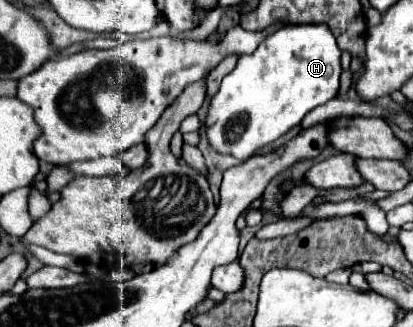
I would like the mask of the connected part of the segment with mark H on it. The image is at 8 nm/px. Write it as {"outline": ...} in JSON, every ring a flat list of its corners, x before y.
{"outline":[[287,24,285,28,269,36,265,42,261,42,253,54,239,56,235,70,223,78,219,92,209,100,209,114,205,120,209,144,217,152,231,154,237,160,245,162,249,156,255,154,255,150,275,142,291,128,299,126,307,112,335,98,339,92,339,76,341,76,341,50,329,26]]}

